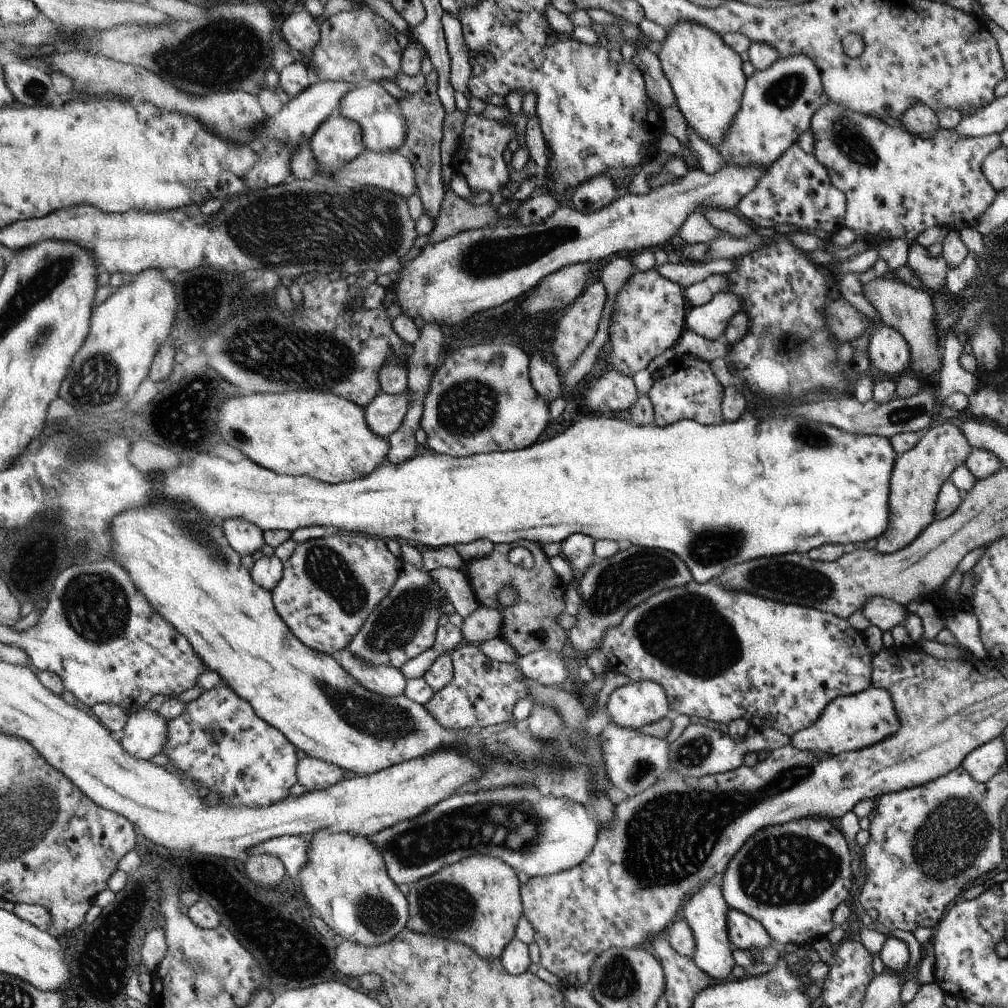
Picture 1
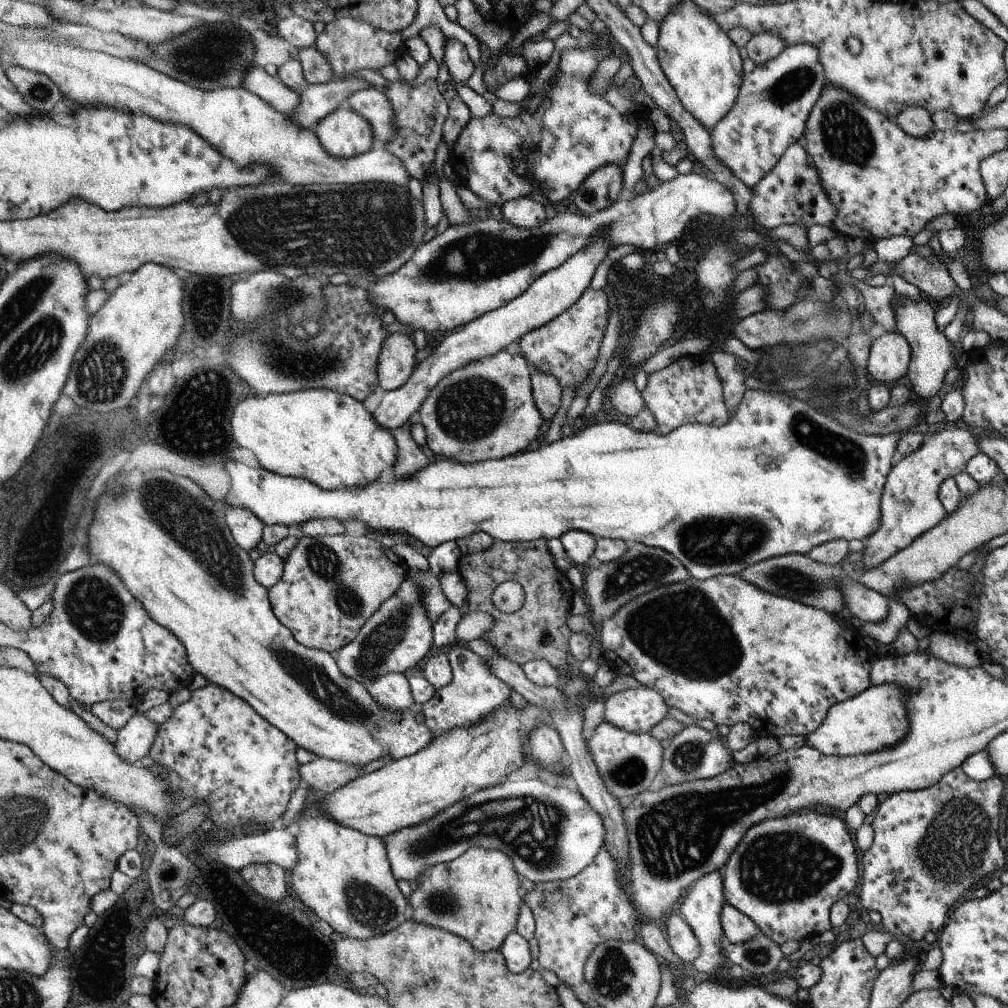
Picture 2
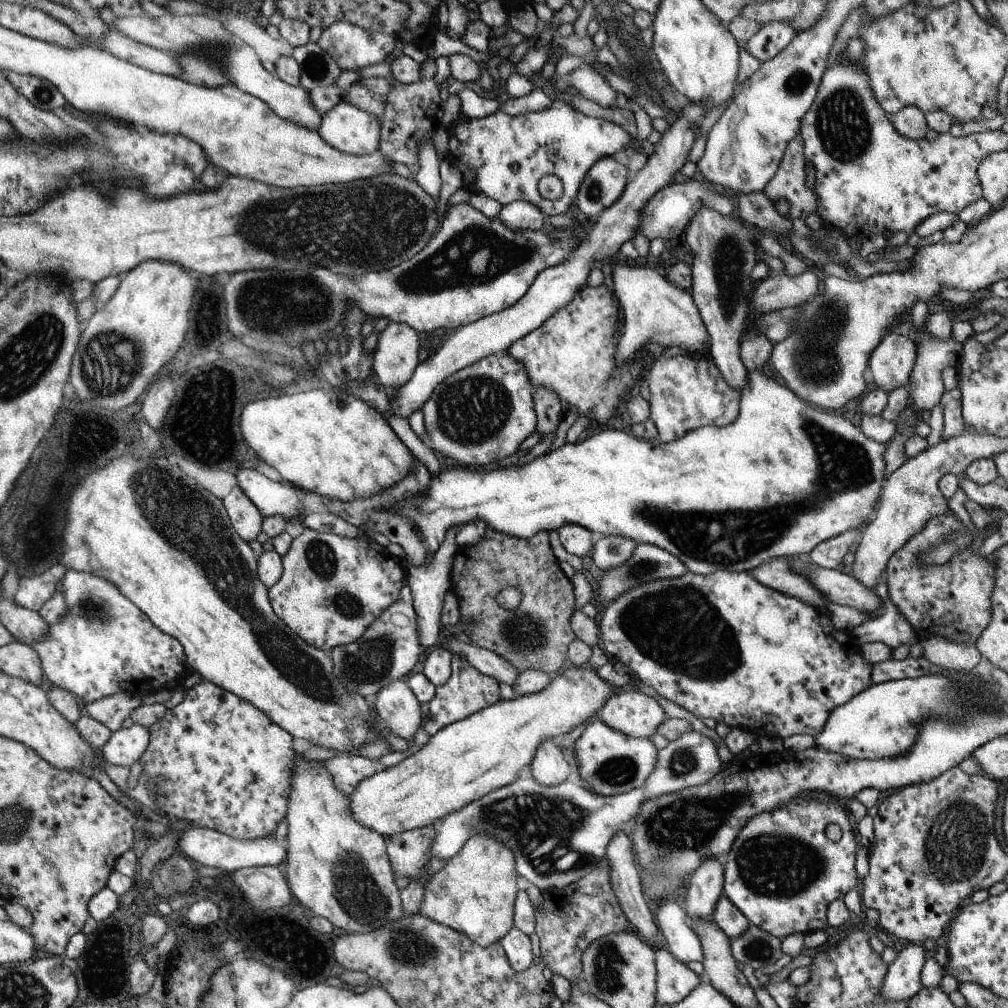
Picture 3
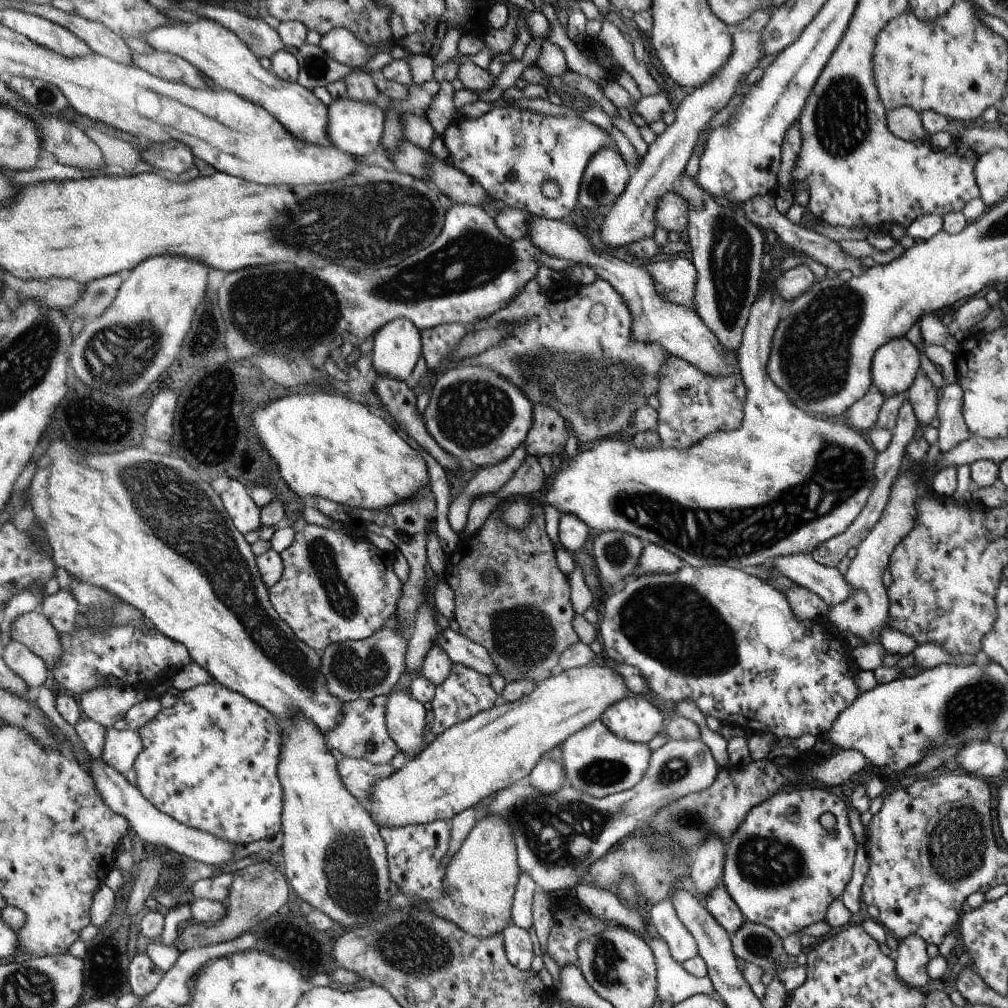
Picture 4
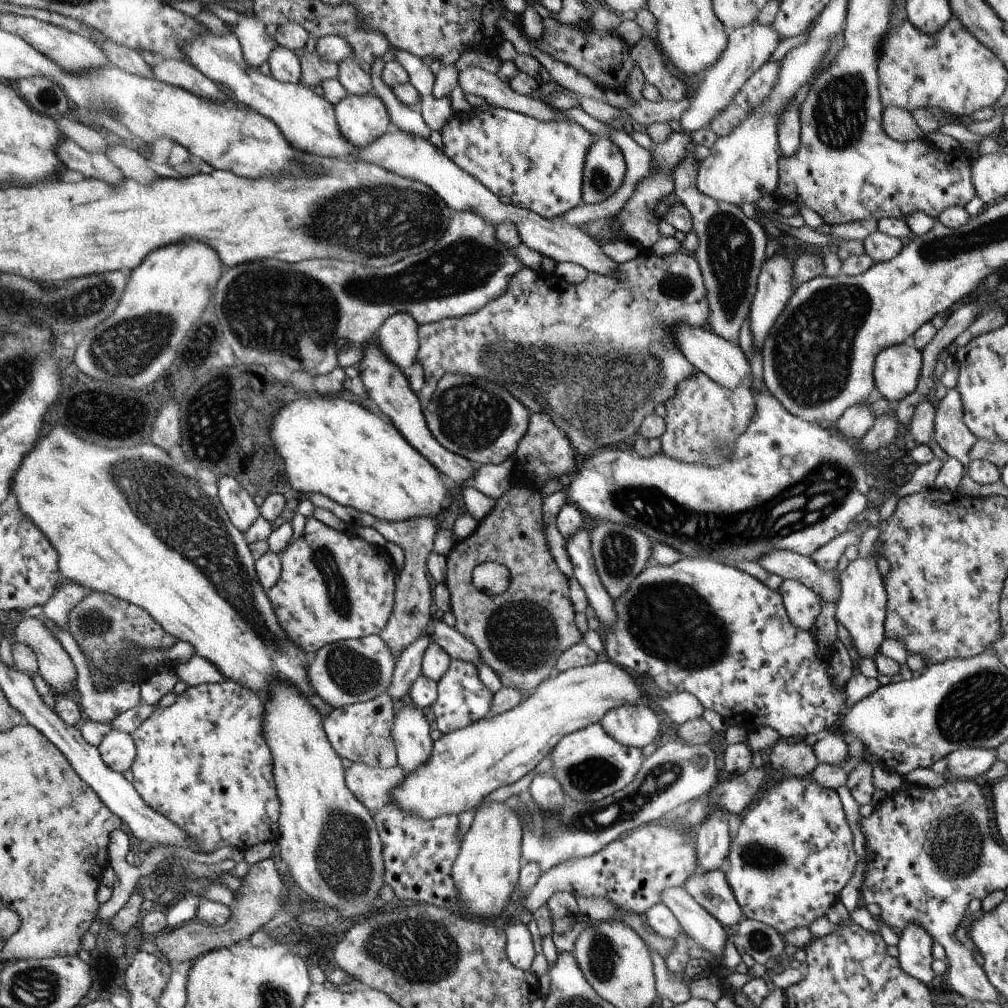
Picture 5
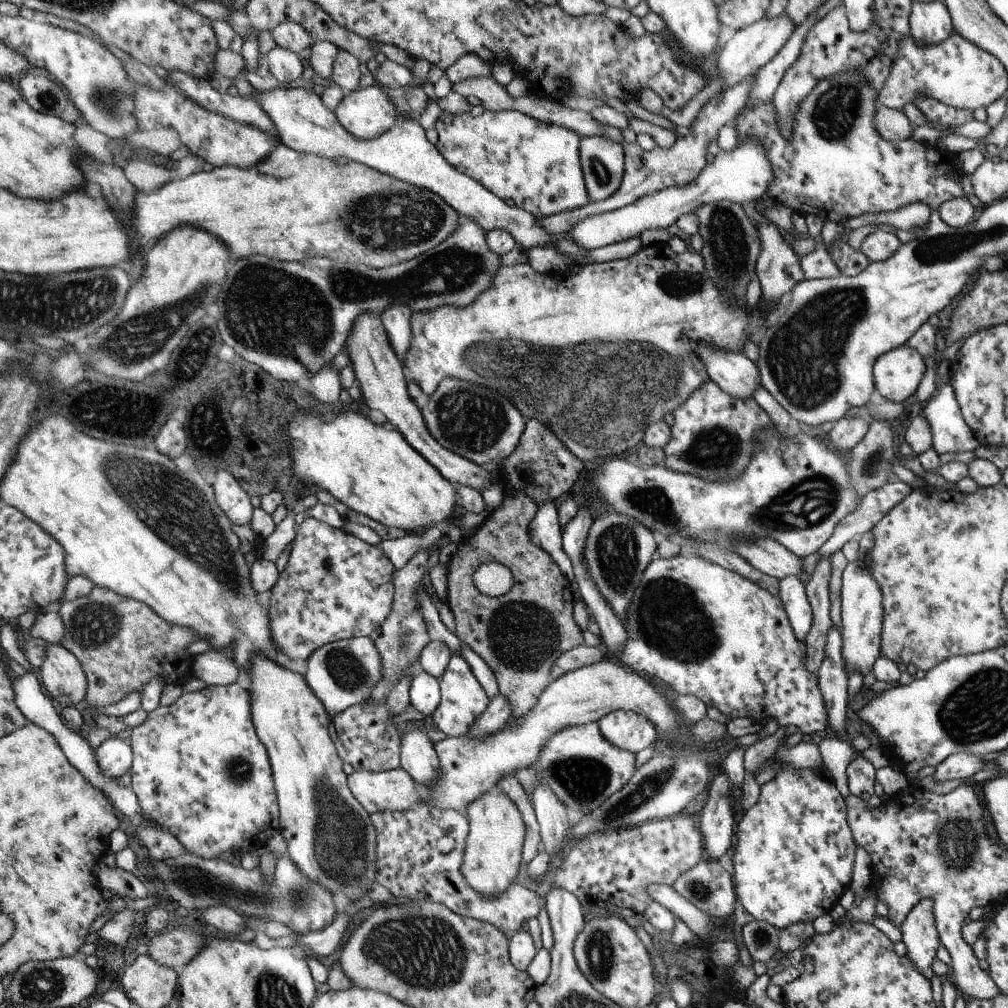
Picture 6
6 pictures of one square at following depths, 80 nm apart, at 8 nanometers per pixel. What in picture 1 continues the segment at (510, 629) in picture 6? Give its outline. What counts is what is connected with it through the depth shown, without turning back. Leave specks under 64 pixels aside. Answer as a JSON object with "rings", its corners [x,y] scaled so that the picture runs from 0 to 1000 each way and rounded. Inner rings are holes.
{"rings":[[[514,537],[492,540],[486,550],[460,558],[460,563],[476,601],[494,604],[497,607],[499,618],[496,633],[512,645],[514,653],[532,646],[547,645],[556,648],[563,644],[563,627],[553,616],[554,612],[561,607],[562,578],[548,563],[535,538]],[[513,542],[519,542],[528,549],[530,563],[526,565],[509,560],[504,555],[504,548]],[[501,579],[508,579],[516,593],[513,599],[505,603],[500,603],[493,597],[494,586]]]}

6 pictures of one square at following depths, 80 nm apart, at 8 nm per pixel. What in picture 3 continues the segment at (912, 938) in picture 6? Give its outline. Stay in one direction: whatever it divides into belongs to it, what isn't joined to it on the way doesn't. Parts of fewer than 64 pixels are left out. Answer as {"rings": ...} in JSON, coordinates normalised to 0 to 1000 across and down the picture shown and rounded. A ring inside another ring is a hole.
{"rings":[[[893,937],[888,952],[882,956],[874,987],[884,993],[904,991],[916,979],[915,959],[922,945],[915,937]]]}

